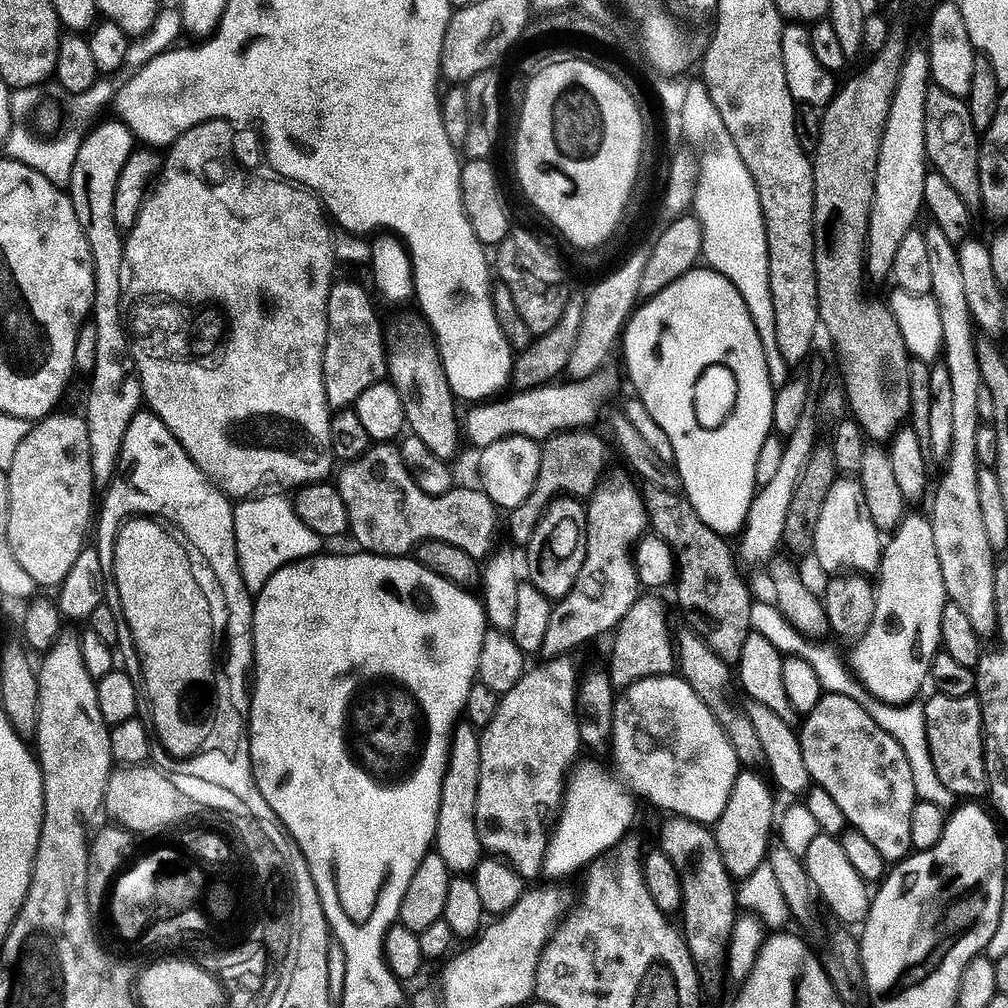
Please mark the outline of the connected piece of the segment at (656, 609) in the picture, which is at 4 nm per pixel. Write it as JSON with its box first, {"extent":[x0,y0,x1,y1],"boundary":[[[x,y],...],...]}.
{"extent":[607,594,677,690],"boundary":[[[646,594],[637,600],[632,610],[614,632],[612,644],[612,668],[607,669],[612,687],[623,690],[643,680],[671,676],[677,671],[677,647],[670,634],[665,606],[654,596]]]}

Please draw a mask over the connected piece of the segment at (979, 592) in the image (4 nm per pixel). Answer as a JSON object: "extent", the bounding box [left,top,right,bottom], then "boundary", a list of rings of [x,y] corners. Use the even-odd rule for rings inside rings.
{"extent":[923,226,998,638],"boundary":[[[935,226],[923,229],[926,238],[926,246],[930,253],[930,267],[932,274],[932,295],[936,297],[938,314],[942,314],[942,328],[944,330],[943,363],[950,370],[950,386],[954,390],[954,442],[952,453],[948,455],[944,472],[944,481],[936,492],[936,501],[932,504],[930,519],[934,530],[934,546],[938,550],[938,562],[942,566],[942,582],[946,582],[948,599],[957,604],[970,617],[974,630],[981,638],[995,637],[998,632],[996,623],[996,565],[997,553],[990,546],[990,538],[986,534],[982,522],[982,509],[978,498],[978,474],[980,463],[978,462],[978,430],[982,426],[978,414],[978,394],[984,388],[982,374],[979,370],[976,343],[978,334],[975,330],[975,321],[970,314],[970,302],[966,302],[966,289],[962,279],[962,265],[958,263],[960,249],[942,230]]]}

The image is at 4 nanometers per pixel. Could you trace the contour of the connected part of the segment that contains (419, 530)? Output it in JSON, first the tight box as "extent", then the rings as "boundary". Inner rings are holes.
{"extent":[337,445,502,559],"boundary":[[[373,445],[363,457],[359,460],[355,460],[352,463],[347,463],[342,469],[343,472],[340,476],[340,480],[337,481],[337,488],[339,494],[344,499],[344,504],[346,505],[346,510],[348,511],[349,518],[349,531],[351,536],[353,535],[355,540],[358,542],[359,548],[363,553],[373,556],[382,557],[398,557],[400,559],[409,557],[417,548],[423,545],[426,541],[442,541],[451,544],[452,546],[457,546],[458,549],[466,550],[466,554],[475,556],[477,558],[488,558],[493,555],[494,546],[492,543],[496,540],[496,527],[501,527],[502,520],[498,518],[500,515],[500,510],[497,508],[496,504],[492,499],[483,491],[483,489],[476,488],[460,488],[460,486],[453,488],[451,491],[447,492],[446,495],[434,496],[428,495],[424,490],[422,490],[416,482],[414,482],[413,475],[410,474],[410,470],[406,469],[406,464],[402,461],[402,456],[399,447],[395,445]]]}

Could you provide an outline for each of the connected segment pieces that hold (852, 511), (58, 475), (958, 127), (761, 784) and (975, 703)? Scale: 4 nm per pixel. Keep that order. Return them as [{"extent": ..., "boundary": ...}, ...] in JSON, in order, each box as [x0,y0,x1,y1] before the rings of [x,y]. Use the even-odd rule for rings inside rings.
[{"extent":[814,478,885,577],"boundary":[[[837,478],[822,508],[821,520],[814,530],[814,560],[829,577],[841,574],[876,574],[884,561],[885,541],[870,518],[866,494],[856,478]]]},{"extent":[8,414,98,589],"boundary":[[[53,414],[39,421],[31,434],[18,448],[8,478],[8,537],[14,558],[41,589],[59,589],[60,583],[70,574],[78,554],[89,543],[88,531],[93,531],[94,517],[98,512],[98,489],[94,482],[94,466],[90,464],[90,430],[83,415],[60,416]]]},{"extent":[925,86,983,214],"boundary":[[[932,86],[928,89],[925,141],[931,167],[942,174],[946,182],[962,197],[973,214],[983,209],[981,192],[981,139],[978,129],[972,123],[967,101],[944,89]]]},{"extent":[714,770,778,882],"boundary":[[[756,770],[741,771],[734,782],[734,790],[730,790],[726,810],[722,810],[722,818],[714,826],[718,850],[722,850],[722,862],[726,862],[726,870],[737,882],[750,878],[767,861],[768,847],[778,820],[776,800],[772,797],[773,785],[765,777],[764,781],[758,773]]]},{"extent":[924,694,988,802],"boundary":[[[932,694],[932,697],[926,700],[924,708],[930,758],[933,759],[939,781],[955,798],[976,802],[987,797],[988,775],[984,757],[984,723],[979,700],[975,696],[946,698],[939,694]]]}]

